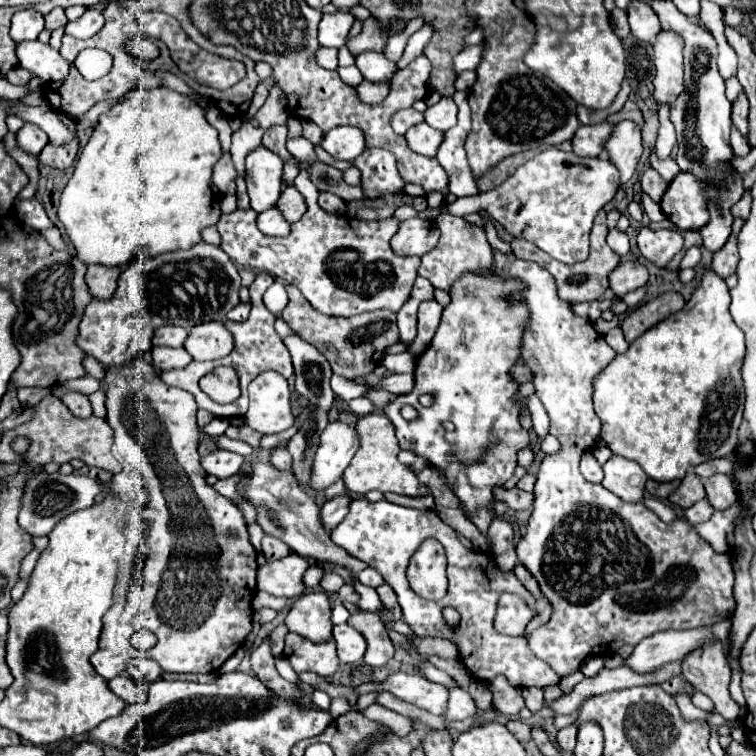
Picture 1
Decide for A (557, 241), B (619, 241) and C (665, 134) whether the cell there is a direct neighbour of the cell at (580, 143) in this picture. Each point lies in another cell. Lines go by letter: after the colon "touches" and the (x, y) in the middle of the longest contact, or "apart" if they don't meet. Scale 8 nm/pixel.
A: touches (587, 157)
B: apart
C: apart

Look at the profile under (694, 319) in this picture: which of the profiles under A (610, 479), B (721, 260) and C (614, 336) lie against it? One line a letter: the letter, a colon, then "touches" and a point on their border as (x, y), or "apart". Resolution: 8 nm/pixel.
A: touches (632, 460)
B: touches (716, 274)
C: touches (625, 350)

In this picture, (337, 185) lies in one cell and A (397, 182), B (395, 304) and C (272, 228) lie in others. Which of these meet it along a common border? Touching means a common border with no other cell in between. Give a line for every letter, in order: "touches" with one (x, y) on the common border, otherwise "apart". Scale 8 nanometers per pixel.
A: touches (363, 191)
B: touches (311, 178)
C: apart

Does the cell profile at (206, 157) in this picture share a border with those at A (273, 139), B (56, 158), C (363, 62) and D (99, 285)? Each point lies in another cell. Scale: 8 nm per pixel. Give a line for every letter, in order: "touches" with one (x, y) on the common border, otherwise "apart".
A: apart
B: touches (75, 161)
C: apart
D: touches (103, 266)

